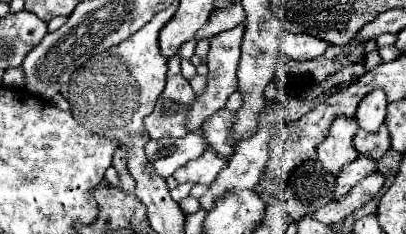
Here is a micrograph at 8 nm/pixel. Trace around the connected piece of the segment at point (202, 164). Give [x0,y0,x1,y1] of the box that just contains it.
[175,149,227,185]

